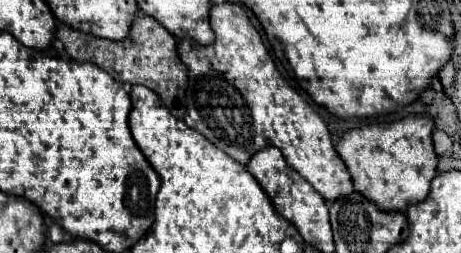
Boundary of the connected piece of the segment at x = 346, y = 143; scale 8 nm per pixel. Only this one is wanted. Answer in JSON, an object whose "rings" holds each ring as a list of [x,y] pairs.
{"rings":[[[409,115],[393,123],[375,123],[375,125],[363,125],[363,127],[351,129],[343,133],[335,149],[353,177],[355,191],[359,191],[369,201],[375,201],[379,209],[403,209],[405,211],[407,205],[415,201],[423,201],[423,197],[427,197],[431,177],[437,173],[437,155],[433,151],[431,131],[433,131],[433,119],[429,115]]]}

